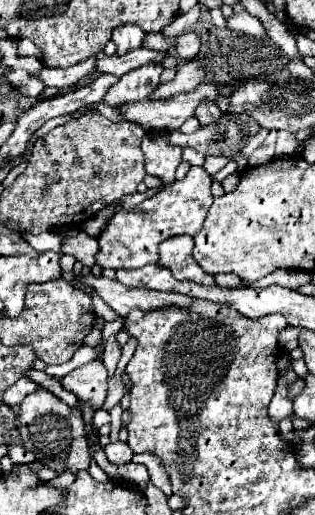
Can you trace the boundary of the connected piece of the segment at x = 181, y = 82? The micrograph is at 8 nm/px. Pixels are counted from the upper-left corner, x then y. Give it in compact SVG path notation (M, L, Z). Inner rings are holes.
M197 57L197 59L181 65L177 69L175 79L173 81L167 81L167 83L161 83L149 95L149 99L171 99L173 95L193 91L193 87L197 87L199 83L205 81L205 65L207 65L205 57Z

